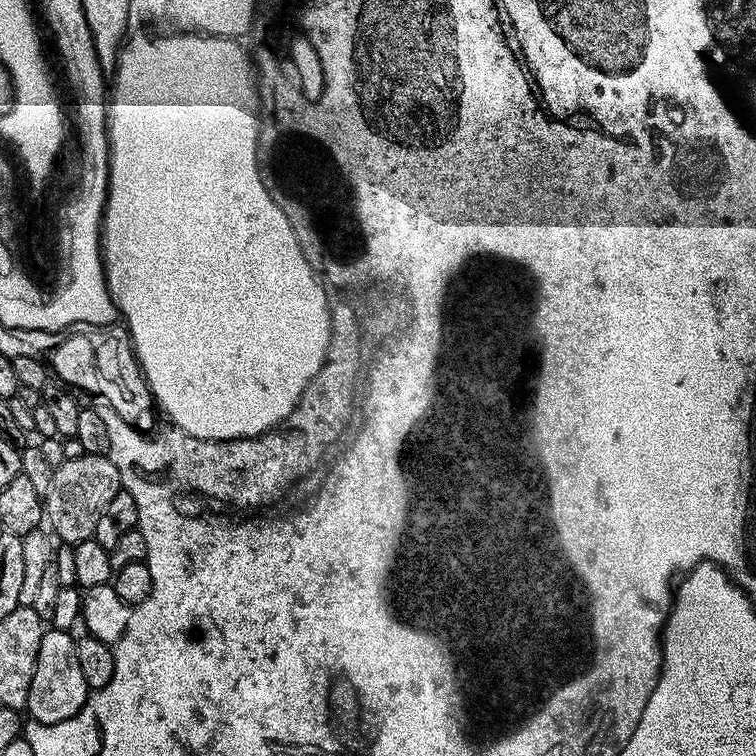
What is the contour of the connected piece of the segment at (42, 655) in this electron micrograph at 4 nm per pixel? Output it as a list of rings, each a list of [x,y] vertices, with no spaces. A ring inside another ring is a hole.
[[[57,628],[45,631],[42,646],[38,646],[38,662],[34,666],[34,678],[30,682],[30,694],[26,705],[27,715],[43,724],[57,724],[74,714],[87,702],[90,690],[86,686],[86,678],[82,678],[82,669],[78,667],[76,640],[71,631],[63,632]]]

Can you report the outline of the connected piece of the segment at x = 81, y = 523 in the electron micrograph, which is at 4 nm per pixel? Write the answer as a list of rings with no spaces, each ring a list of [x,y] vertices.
[[[84,455],[64,460],[62,466],[52,469],[50,486],[42,496],[46,524],[51,535],[57,541],[65,540],[68,546],[93,539],[98,518],[106,514],[106,506],[114,502],[120,491],[120,471],[107,456]]]

